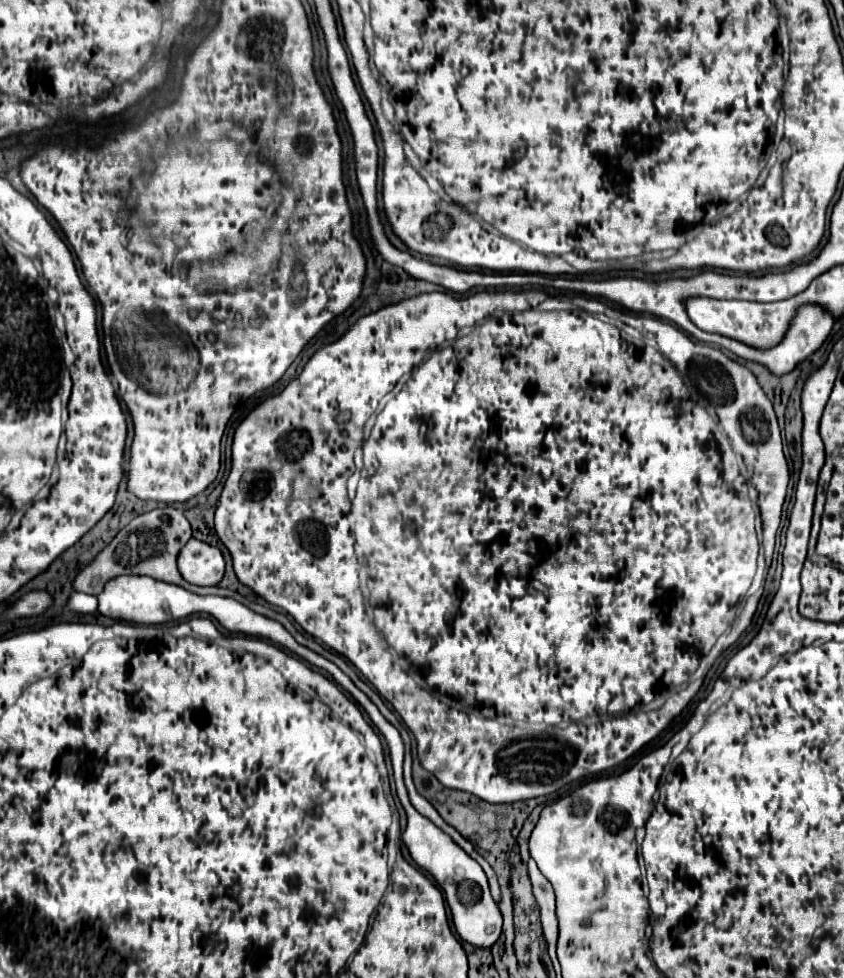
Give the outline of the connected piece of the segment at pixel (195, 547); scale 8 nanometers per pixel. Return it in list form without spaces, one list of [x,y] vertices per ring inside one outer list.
[[[191,538],[179,552],[177,568],[189,584],[217,586],[225,572],[225,560],[219,548]]]

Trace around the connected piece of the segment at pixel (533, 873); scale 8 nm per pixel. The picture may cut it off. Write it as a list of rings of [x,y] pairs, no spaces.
[[[529,860],[529,876],[533,884],[533,894],[537,898],[537,904],[541,908],[541,922],[543,932],[549,944],[549,954],[555,962],[555,944],[557,944],[557,916],[555,916],[555,894],[551,888],[551,882],[539,872],[535,860]]]

